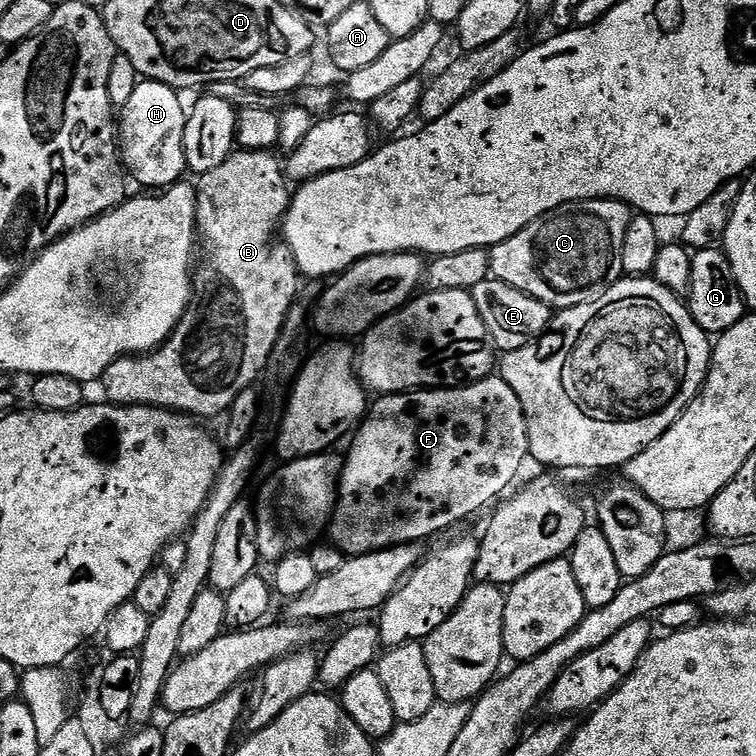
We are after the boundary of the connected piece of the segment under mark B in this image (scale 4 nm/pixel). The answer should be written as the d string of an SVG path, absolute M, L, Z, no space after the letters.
M233 151L231 156L199 177L196 189L196 231L204 236L208 260L197 267L188 309L176 329L159 348L144 354L121 356L104 371L102 385L109 404L149 404L189 418L227 413L240 391L251 388L267 369L268 359L283 333L292 305L297 303L302 273L287 244L278 242L288 203L292 201L285 165L275 151Z

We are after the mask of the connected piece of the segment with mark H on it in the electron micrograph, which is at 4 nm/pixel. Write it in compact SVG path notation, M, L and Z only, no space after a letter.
M141 79L137 83L134 94L126 106L118 112L118 147L122 157L122 163L127 175L132 176L140 184L145 184L148 190L163 190L172 187L185 175L188 163L184 153L184 131L186 130L186 104L180 101L181 93L169 84L163 84L157 80Z

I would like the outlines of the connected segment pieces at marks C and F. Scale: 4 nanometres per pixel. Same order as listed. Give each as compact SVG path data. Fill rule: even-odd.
M579 200L558 206L553 212L530 222L530 226L509 240L492 247L492 276L514 286L514 290L522 290L538 298L553 310L588 304L606 294L606 290L610 290L610 286L614 286L624 276L620 255L632 217L633 213L622 200Z
M499 374L490 375L476 384L466 384L459 388L430 388L399 394L384 394L377 400L380 401L377 404L375 401L371 405L370 411L365 415L359 427L355 429L356 441L349 446L348 457L346 455L343 457L338 491L334 496L334 507L330 517L331 543L348 556L377 552L383 548L390 548L394 544L424 542L427 541L427 536L454 527L459 520L464 520L467 516L482 511L491 500L499 501L513 487L511 484L515 482L516 475L519 474L520 467L524 464L524 459L526 461L529 459L528 427L524 417L524 407L522 402L518 402L518 394L514 394L514 390L510 390L510 386Z

